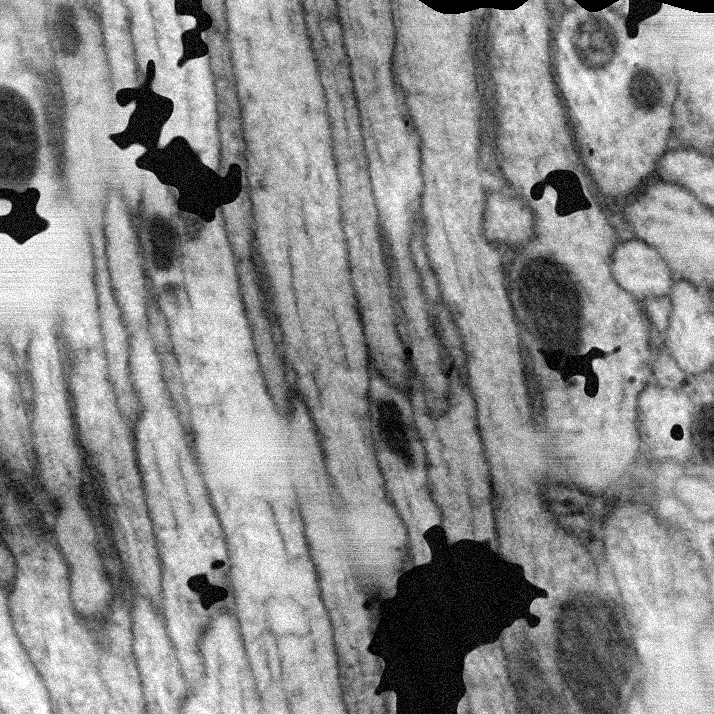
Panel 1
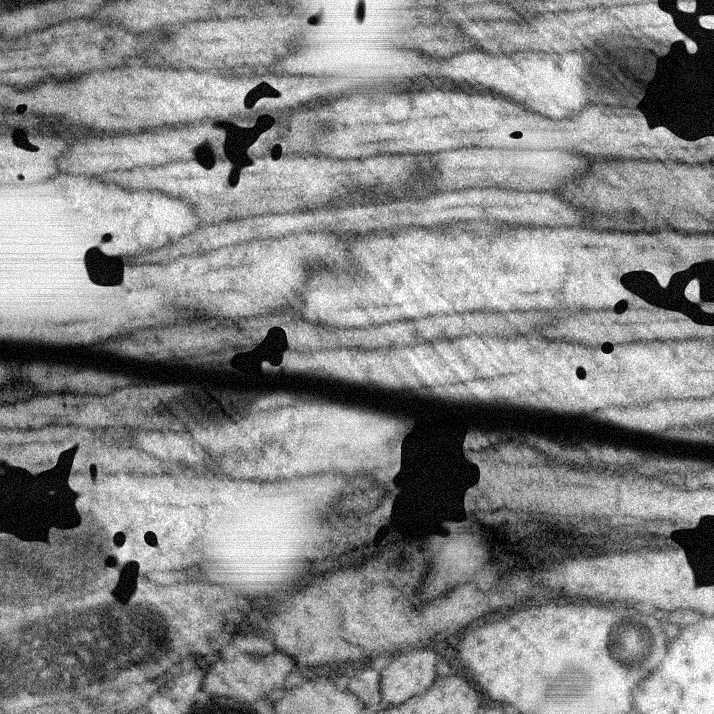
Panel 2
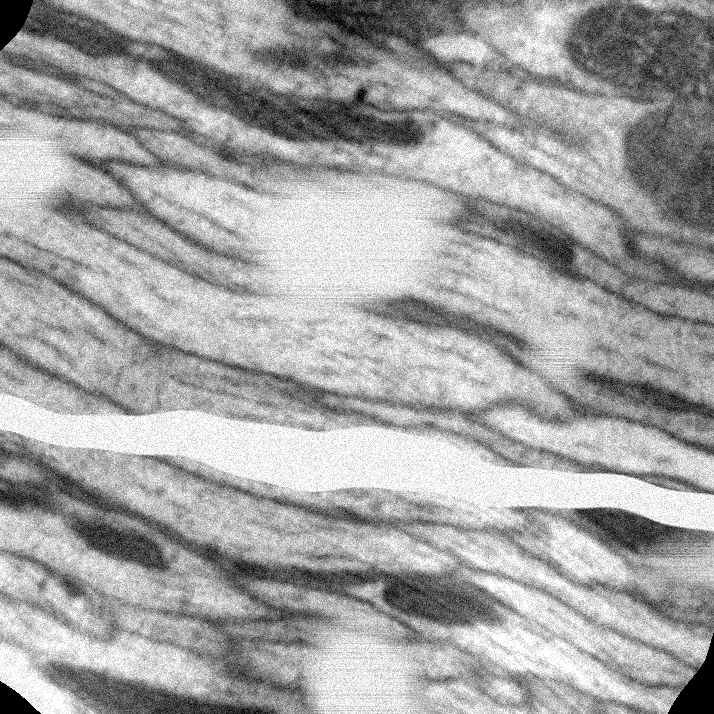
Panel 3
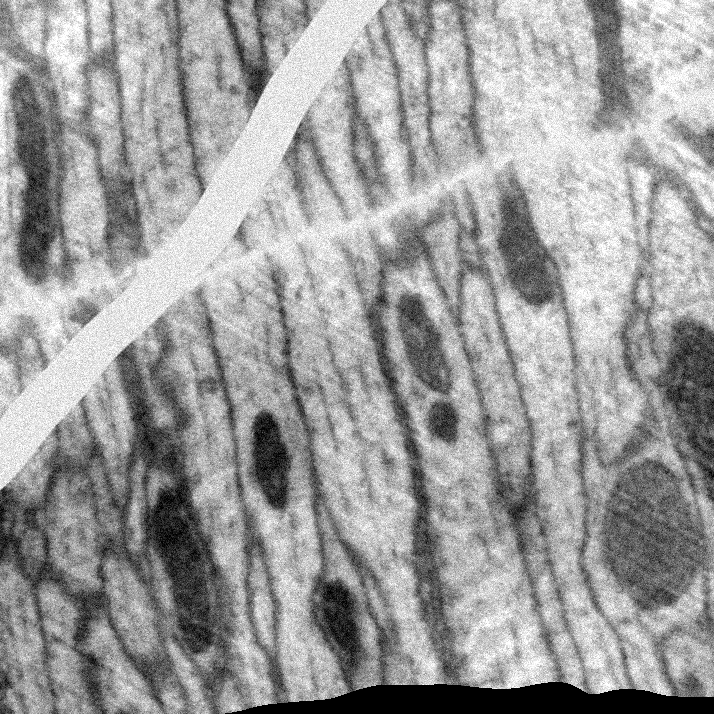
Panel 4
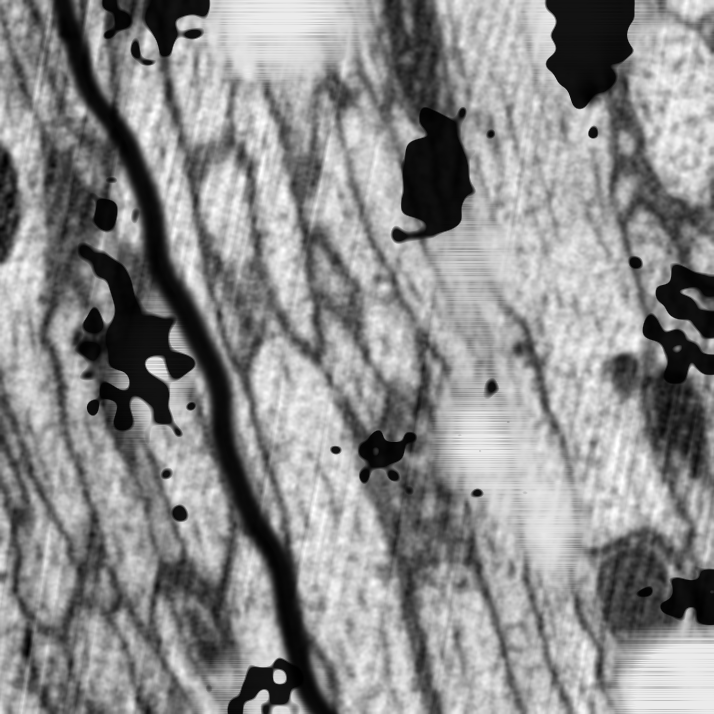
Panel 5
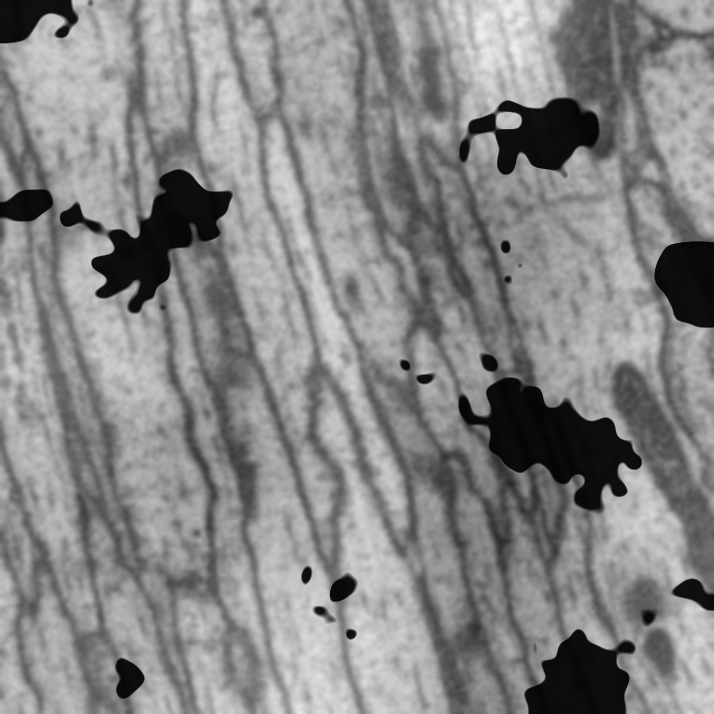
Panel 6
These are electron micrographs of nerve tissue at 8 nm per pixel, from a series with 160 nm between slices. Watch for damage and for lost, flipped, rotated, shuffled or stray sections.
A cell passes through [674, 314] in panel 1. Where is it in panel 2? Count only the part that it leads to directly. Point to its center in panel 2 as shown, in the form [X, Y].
[317, 708]

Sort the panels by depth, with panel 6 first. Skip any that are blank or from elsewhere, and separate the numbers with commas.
6, 5, 4, 3, 2, 1

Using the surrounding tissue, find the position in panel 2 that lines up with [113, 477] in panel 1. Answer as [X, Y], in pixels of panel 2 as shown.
[280, 137]

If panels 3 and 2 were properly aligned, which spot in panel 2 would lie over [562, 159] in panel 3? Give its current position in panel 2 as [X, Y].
[166, 504]

